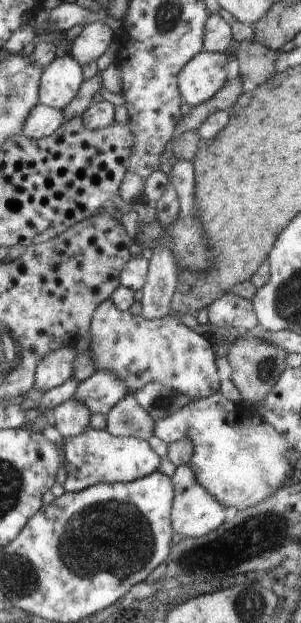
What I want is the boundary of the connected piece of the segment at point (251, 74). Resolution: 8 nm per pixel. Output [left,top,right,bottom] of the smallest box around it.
[236,41,279,86]

